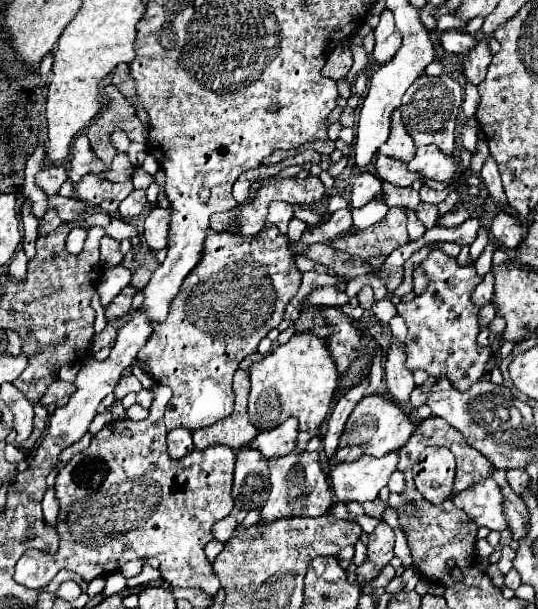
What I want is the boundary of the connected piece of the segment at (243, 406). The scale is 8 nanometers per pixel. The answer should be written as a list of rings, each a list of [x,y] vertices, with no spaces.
[[[237,370],[233,376],[235,390],[235,410],[225,420],[193,430],[193,444],[197,450],[203,450],[213,444],[223,444],[233,450],[249,444],[251,438],[257,436],[255,426],[247,418],[247,396],[249,396],[249,374],[245,370]]]

